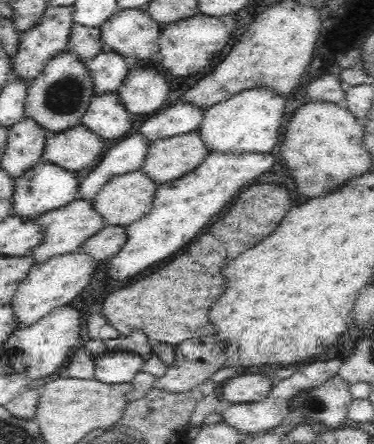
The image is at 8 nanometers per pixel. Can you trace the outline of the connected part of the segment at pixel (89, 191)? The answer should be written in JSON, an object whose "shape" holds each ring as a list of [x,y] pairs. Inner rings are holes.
{"shape":[[[138,131],[132,136],[118,142],[110,151],[106,152],[99,165],[84,178],[81,183],[80,199],[92,200],[96,193],[116,174],[126,174],[132,170],[142,169],[146,154],[153,142]]]}

